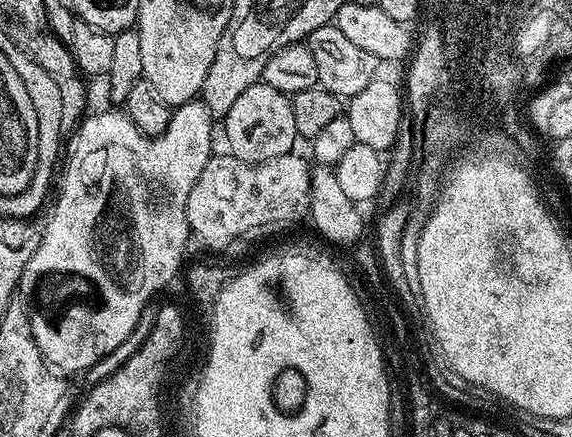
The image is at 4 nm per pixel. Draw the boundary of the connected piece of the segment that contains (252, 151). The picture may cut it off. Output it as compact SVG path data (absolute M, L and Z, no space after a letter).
M263 80L246 88L246 92L242 92L242 96L238 96L238 100L234 100L230 112L223 115L222 122L224 122L224 138L228 141L227 153L243 162L269 162L283 154L293 153L295 146L292 145L298 142L298 135L294 128L294 108L291 97L278 88L270 88L270 84L266 84Z

